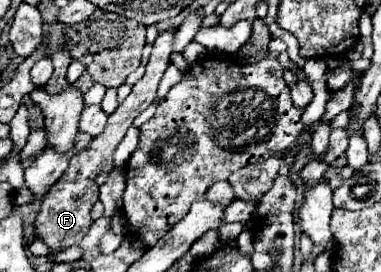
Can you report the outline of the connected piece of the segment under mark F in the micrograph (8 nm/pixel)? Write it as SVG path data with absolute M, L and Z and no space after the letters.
M163 31L155 43L153 43L153 51L147 63L147 73L143 75L143 79L139 83L135 83L131 95L119 105L119 109L109 117L105 129L101 135L97 135L83 151L79 151L79 155L71 157L71 163L67 167L67 171L63 173L63 177L59 179L59 183L55 183L51 187L51 191L45 195L41 209L37 211L37 217L33 221L35 227L35 237L41 237L43 243L51 249L51 251L61 251L67 249L71 245L77 245L85 233L89 231L93 219L91 219L91 207L97 203L99 199L99 187L105 183L107 175L113 171L113 151L115 147L121 143L123 135L127 133L127 129L133 125L133 119L145 111L157 93L159 81L169 65L169 55L173 49L173 39L175 33L173 31Z

